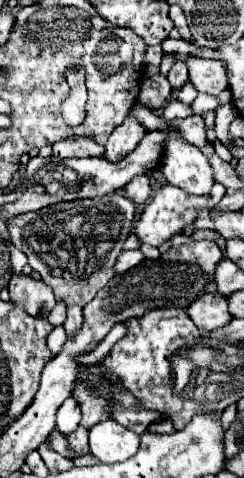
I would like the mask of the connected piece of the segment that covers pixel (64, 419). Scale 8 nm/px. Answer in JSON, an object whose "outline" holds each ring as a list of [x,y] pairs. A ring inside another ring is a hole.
{"outline":[[[70,396],[70,398],[66,398],[66,402],[62,404],[62,408],[60,408],[58,414],[56,414],[56,428],[58,428],[64,436],[68,436],[68,434],[72,434],[72,432],[78,428],[80,418],[82,418],[82,412],[80,412],[78,400]]]}

